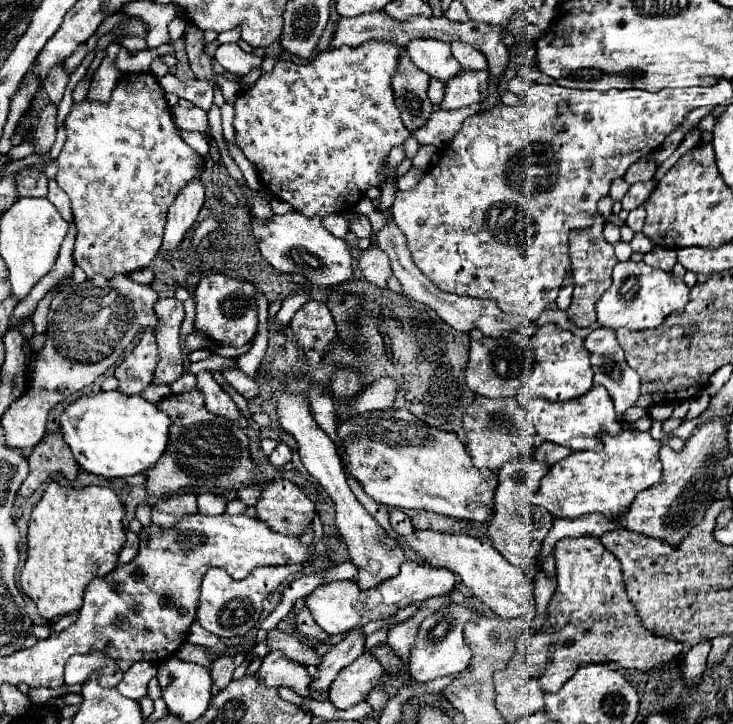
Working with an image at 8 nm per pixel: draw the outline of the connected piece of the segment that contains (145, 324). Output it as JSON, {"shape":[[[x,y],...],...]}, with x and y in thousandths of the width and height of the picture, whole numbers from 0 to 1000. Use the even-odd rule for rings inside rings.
{"shape":[[[165,378],[151,387],[130,381],[124,392],[119,387],[80,403],[64,434],[64,472],[42,497],[40,533],[1,577],[10,613],[34,622],[53,613],[61,599],[64,572],[78,555],[86,555],[94,544],[124,533],[130,522],[143,517],[162,497],[168,483],[190,459],[198,453],[211,456],[217,450],[217,439],[209,428],[214,414],[214,403],[206,395],[184,392],[176,381]],[[135,401],[154,401],[157,409],[138,406],[135,412]]]}

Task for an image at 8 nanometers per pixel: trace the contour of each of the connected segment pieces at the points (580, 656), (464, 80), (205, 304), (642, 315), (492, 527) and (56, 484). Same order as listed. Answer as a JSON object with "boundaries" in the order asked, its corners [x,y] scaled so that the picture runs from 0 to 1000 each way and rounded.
{"boundaries":[[[[814,740],[768,743],[757,754],[760,815],[749,831],[749,856],[744,870],[754,876],[752,909],[738,928],[738,950],[760,956],[782,928],[801,914],[839,914],[847,923],[888,925],[902,914],[913,914],[935,903],[935,892],[921,884],[899,881],[872,862],[869,845],[861,837],[844,773],[823,757]]],[[[629,99],[610,113],[607,135],[602,141],[604,152],[621,152],[626,146],[659,144],[664,138],[664,99]]],[[[288,378],[280,381],[266,398],[266,453],[282,459],[293,472],[310,478],[332,478],[351,459],[351,414],[348,414],[348,392],[342,387],[315,384],[310,378]]],[[[844,362],[836,370],[836,392],[825,409],[814,417],[814,445],[825,453],[858,453],[880,456],[899,450],[915,431],[932,431],[940,417],[940,395],[921,384],[915,376],[888,370],[880,362]]],[[[703,633],[686,641],[681,655],[681,671],[675,677],[675,713],[667,721],[667,749],[705,785],[716,790],[719,798],[727,801],[733,793],[733,765],[738,760],[738,749],[752,732],[754,713],[735,699],[719,696],[716,691],[735,677],[738,660],[746,655],[749,641],[730,633]]],[[[80,663],[67,666],[59,688],[42,707],[40,738],[37,738],[37,776],[29,790],[29,809],[34,820],[50,834],[53,848],[61,856],[75,856],[80,851],[97,848],[111,840],[116,809],[146,790],[157,787],[160,765],[171,751],[171,727],[168,727],[171,699],[151,674],[141,671],[116,671],[100,674],[89,671]]]]}

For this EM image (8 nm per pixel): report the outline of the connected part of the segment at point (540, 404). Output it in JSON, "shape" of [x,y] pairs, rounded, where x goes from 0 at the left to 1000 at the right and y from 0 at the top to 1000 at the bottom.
{"shape":[[[809,533],[801,544],[774,552],[774,555],[752,555],[744,550],[727,550],[719,555],[719,566],[724,572],[724,586],[738,602],[738,608],[749,608],[779,622],[820,622],[820,599],[842,602],[847,597],[847,586],[842,583],[842,572],[834,558],[834,547],[823,533]]]}

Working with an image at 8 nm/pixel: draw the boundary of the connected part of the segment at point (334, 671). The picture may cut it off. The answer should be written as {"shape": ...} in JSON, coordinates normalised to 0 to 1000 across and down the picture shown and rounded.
{"shape":[[[484,867],[473,876],[471,884],[465,884],[462,890],[457,890],[438,912],[435,923],[432,923],[432,934],[424,936],[422,953],[427,959],[441,959],[446,956],[446,950],[452,948],[452,942],[457,939],[457,934],[482,912],[487,912],[492,906],[498,878],[492,876],[492,867]]]}

